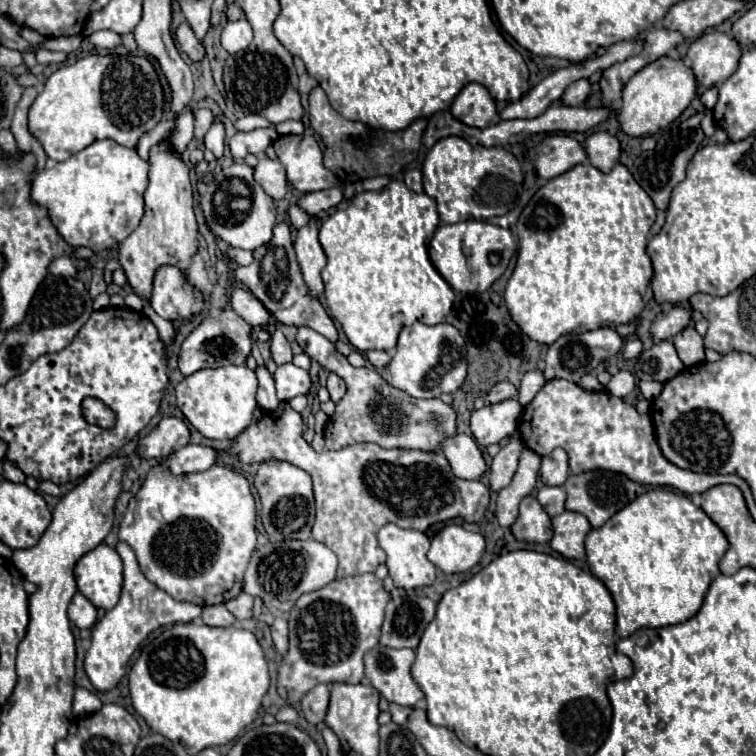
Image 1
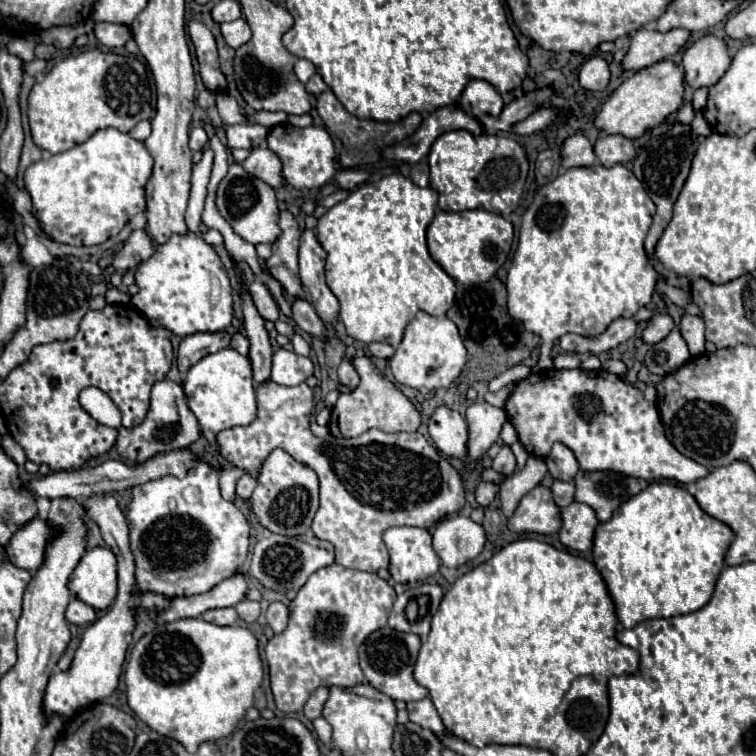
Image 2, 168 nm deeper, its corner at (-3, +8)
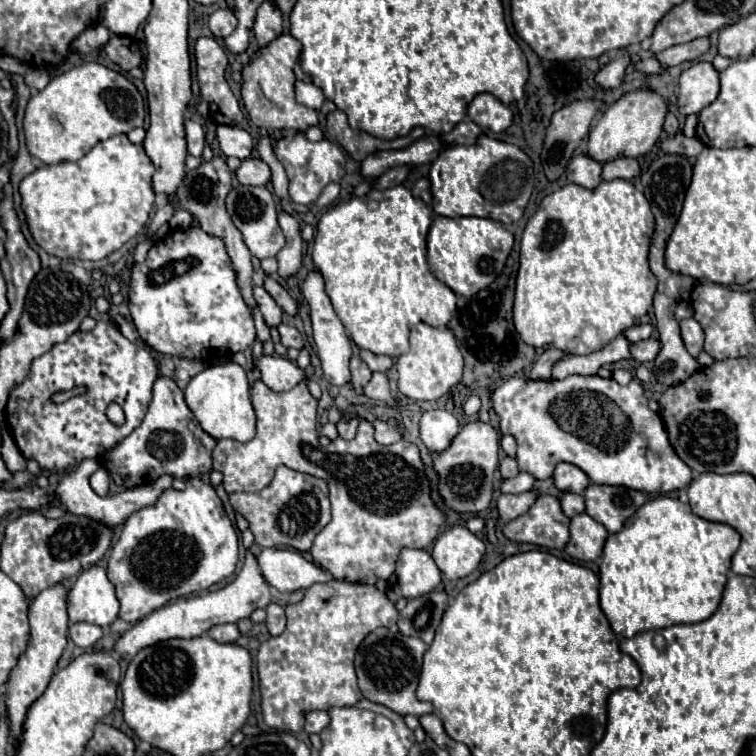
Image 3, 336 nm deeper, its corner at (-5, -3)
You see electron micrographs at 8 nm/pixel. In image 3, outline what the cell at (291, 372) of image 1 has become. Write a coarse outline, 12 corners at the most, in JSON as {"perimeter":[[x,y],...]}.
{"perimeter":[[261,343],[253,359],[271,391],[289,391],[305,371],[285,357],[265,357]]}

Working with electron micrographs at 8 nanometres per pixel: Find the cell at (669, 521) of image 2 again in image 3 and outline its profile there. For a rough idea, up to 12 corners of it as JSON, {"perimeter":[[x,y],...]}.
{"perimeter":[[649,499],[607,537],[623,637],[711,617],[741,537]]}

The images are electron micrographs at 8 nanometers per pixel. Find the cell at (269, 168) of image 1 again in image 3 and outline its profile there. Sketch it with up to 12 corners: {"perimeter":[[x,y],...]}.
{"perimeter":[[251,157],[237,169],[241,185],[265,187],[271,169],[265,161]]}

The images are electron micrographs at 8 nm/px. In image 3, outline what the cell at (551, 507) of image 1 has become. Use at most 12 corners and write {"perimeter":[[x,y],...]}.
{"perimeter":[[563,493],[561,507],[567,517],[585,511],[583,495]]}

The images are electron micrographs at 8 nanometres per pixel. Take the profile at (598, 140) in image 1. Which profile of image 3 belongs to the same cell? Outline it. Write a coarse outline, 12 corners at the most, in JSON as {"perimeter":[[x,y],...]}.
{"perimeter":[[633,157],[603,163],[603,179],[633,179],[639,163]]}

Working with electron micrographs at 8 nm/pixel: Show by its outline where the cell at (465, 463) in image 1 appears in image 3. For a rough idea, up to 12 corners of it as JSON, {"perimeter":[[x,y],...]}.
{"perimeter":[[425,411],[421,441],[443,453],[459,433],[449,411]]}

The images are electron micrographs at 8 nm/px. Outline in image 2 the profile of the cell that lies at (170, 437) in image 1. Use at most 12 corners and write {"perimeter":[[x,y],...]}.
{"perimeter":[[159,380],[145,420],[119,428],[121,460],[157,452],[201,438],[181,384]]}

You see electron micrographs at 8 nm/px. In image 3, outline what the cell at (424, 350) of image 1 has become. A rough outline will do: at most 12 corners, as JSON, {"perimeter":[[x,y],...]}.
{"perimeter":[[417,323],[397,361],[399,391],[435,401],[463,377],[447,327]]}

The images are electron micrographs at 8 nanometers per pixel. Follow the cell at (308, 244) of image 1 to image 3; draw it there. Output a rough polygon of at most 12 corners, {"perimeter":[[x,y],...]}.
{"perimeter":[[311,271],[301,293],[329,383],[351,381],[351,345],[327,293]]}

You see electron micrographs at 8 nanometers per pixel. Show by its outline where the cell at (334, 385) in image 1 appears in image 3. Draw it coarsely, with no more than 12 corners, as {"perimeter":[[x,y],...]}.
{"perimeter":[[353,357],[351,387],[363,395],[363,387],[371,379],[371,369]]}

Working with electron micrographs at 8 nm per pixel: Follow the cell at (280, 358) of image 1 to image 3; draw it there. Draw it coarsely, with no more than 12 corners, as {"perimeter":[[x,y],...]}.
{"perimeter":[[281,323],[281,343],[285,347],[303,349],[301,333],[295,327]]}

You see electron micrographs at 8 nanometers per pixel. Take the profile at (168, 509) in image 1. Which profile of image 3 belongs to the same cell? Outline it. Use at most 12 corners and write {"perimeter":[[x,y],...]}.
{"perimeter":[[199,477],[135,511],[107,573],[135,623],[231,577],[237,529]]}

